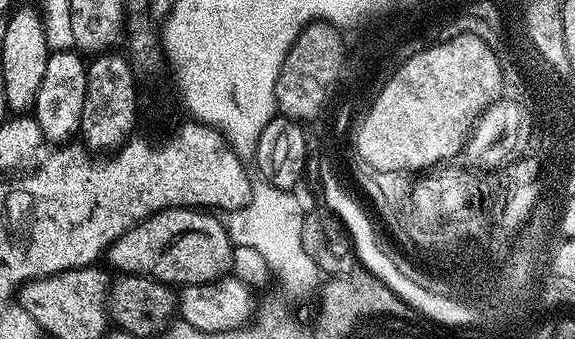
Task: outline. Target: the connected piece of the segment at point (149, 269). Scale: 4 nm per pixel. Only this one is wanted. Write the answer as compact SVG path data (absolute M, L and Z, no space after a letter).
M165 207L162 211L155 211L153 215L148 216L147 219L142 220L140 223L136 223L127 231L122 233L122 237L115 240L112 246L106 253L106 259L109 259L114 266L117 267L117 272L127 273L130 275L146 275L149 279L157 279L160 283L167 283L169 285L191 285L194 283L212 283L215 279L225 278L233 270L232 268L232 254L234 252L234 244L232 238L228 236L227 226L223 222L220 223L215 219L215 214L209 213L204 209L197 209L194 207Z

